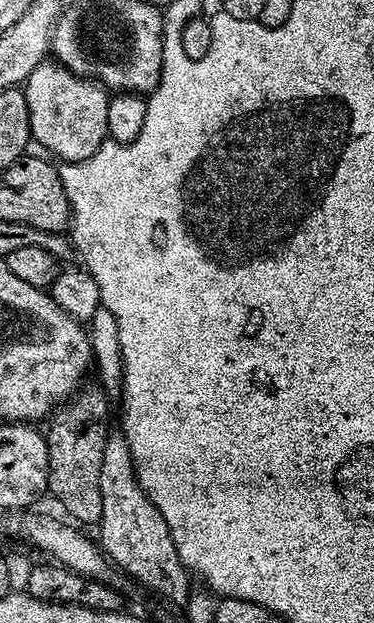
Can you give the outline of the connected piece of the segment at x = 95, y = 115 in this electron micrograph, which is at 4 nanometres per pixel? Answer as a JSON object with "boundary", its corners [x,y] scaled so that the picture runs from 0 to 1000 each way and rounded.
{"boundary":[[[118,100],[99,106],[99,112],[88,112],[88,119],[78,119],[59,143],[78,170],[83,223],[150,258],[193,263],[233,257],[259,247],[275,226],[289,223],[291,148],[273,135],[203,122],[155,100]]]}

